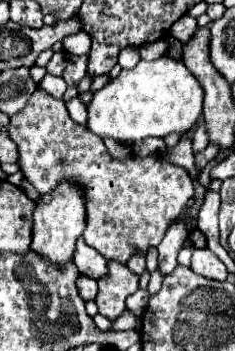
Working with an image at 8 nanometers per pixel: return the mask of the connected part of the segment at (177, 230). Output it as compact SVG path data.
M176 221L174 225L170 225L166 237L162 239L162 243L158 245L158 269L162 271L162 275L166 273L172 273L174 265L176 265L176 257L178 257L178 251L184 247L184 243L188 241L188 227L186 223L182 221Z

